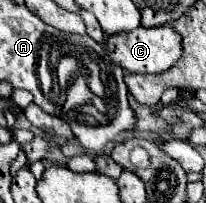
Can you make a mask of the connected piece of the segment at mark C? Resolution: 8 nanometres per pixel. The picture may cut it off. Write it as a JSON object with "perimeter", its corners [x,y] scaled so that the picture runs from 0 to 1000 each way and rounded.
{"perimeter":[[[835,123],[738,143],[670,133],[621,163],[563,163],[515,192],[515,232],[534,251],[534,291],[631,360],[786,360],[883,281],[883,182]]]}

